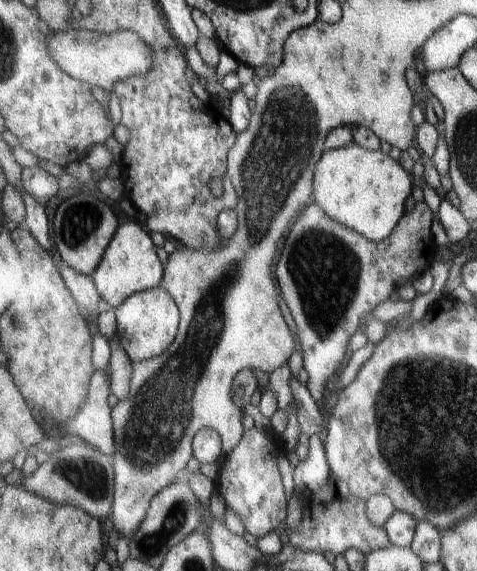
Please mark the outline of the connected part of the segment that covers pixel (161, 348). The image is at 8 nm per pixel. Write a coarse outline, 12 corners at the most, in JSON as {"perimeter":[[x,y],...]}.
{"perimeter":[[162,286],[114,312],[132,363],[166,354],[179,307]]}

